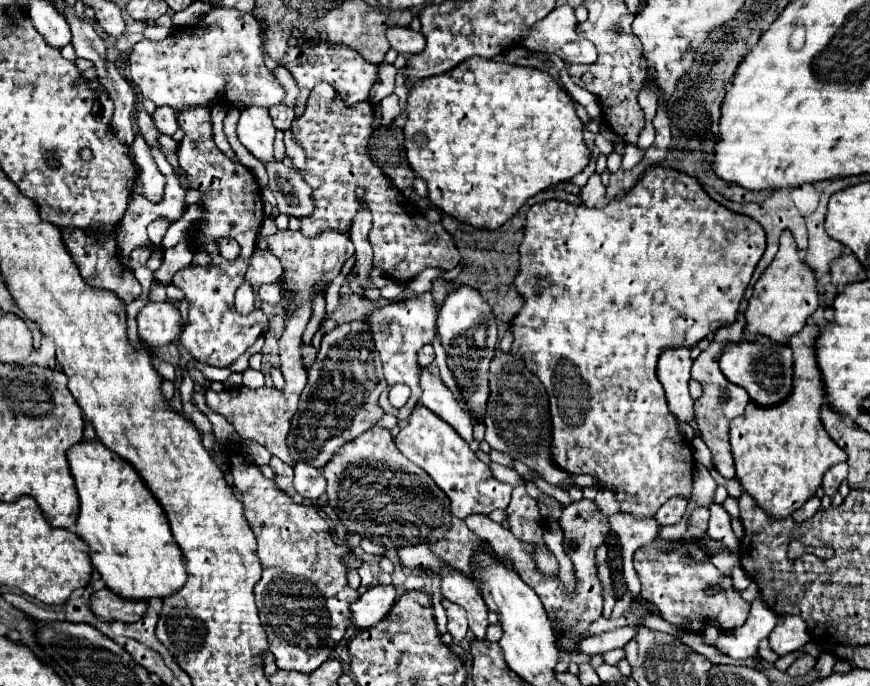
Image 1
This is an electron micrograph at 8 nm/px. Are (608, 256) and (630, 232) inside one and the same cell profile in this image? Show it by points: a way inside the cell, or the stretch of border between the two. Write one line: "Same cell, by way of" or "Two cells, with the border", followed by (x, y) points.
Same cell, by way of (614, 239)

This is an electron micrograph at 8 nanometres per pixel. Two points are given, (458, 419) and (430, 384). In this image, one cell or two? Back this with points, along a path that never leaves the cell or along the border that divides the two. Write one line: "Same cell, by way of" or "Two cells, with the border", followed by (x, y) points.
Same cell, by way of (447, 401)

